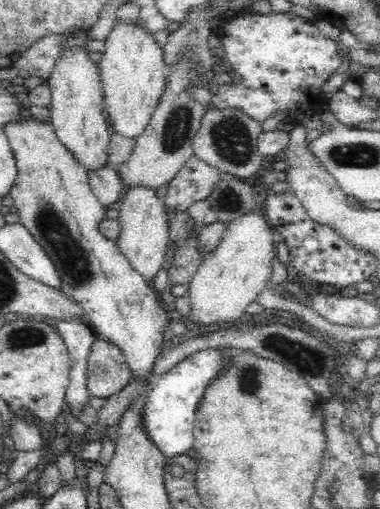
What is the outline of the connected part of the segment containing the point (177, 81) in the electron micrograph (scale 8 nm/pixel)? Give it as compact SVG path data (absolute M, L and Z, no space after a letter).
M180 61L168 75L165 85L159 105L151 114L146 129L135 139L133 152L124 163L116 167L124 186L145 184L156 189L160 185L166 185L176 177L182 165L194 156L192 139L200 129L204 107L190 99L184 89L188 85L200 85L200 79L196 77L194 67L190 67L186 61Z

